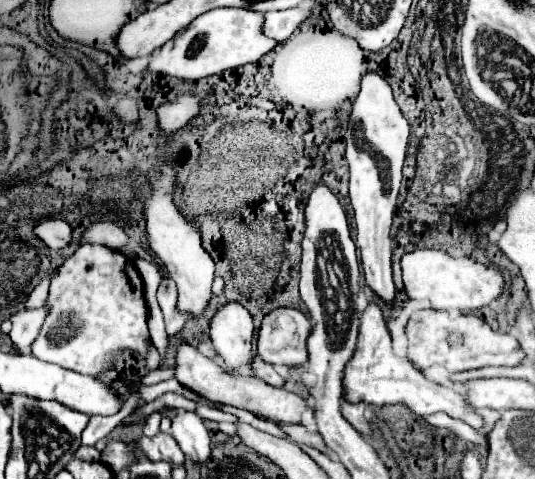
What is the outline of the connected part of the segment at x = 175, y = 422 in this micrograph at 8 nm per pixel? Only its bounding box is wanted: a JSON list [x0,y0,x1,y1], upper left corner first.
[172,410,210,462]

